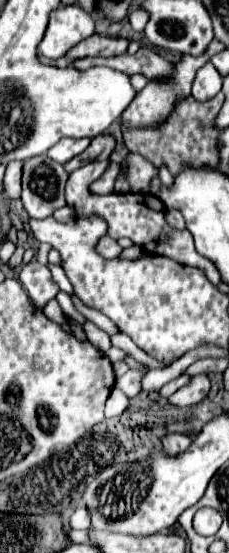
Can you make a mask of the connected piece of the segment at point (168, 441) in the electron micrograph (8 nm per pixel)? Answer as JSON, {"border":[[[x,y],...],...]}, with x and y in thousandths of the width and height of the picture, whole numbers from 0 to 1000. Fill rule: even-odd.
{"border":[[[729,785],[712,788],[712,821],[782,825],[834,807],[834,792],[808,785]]]}

